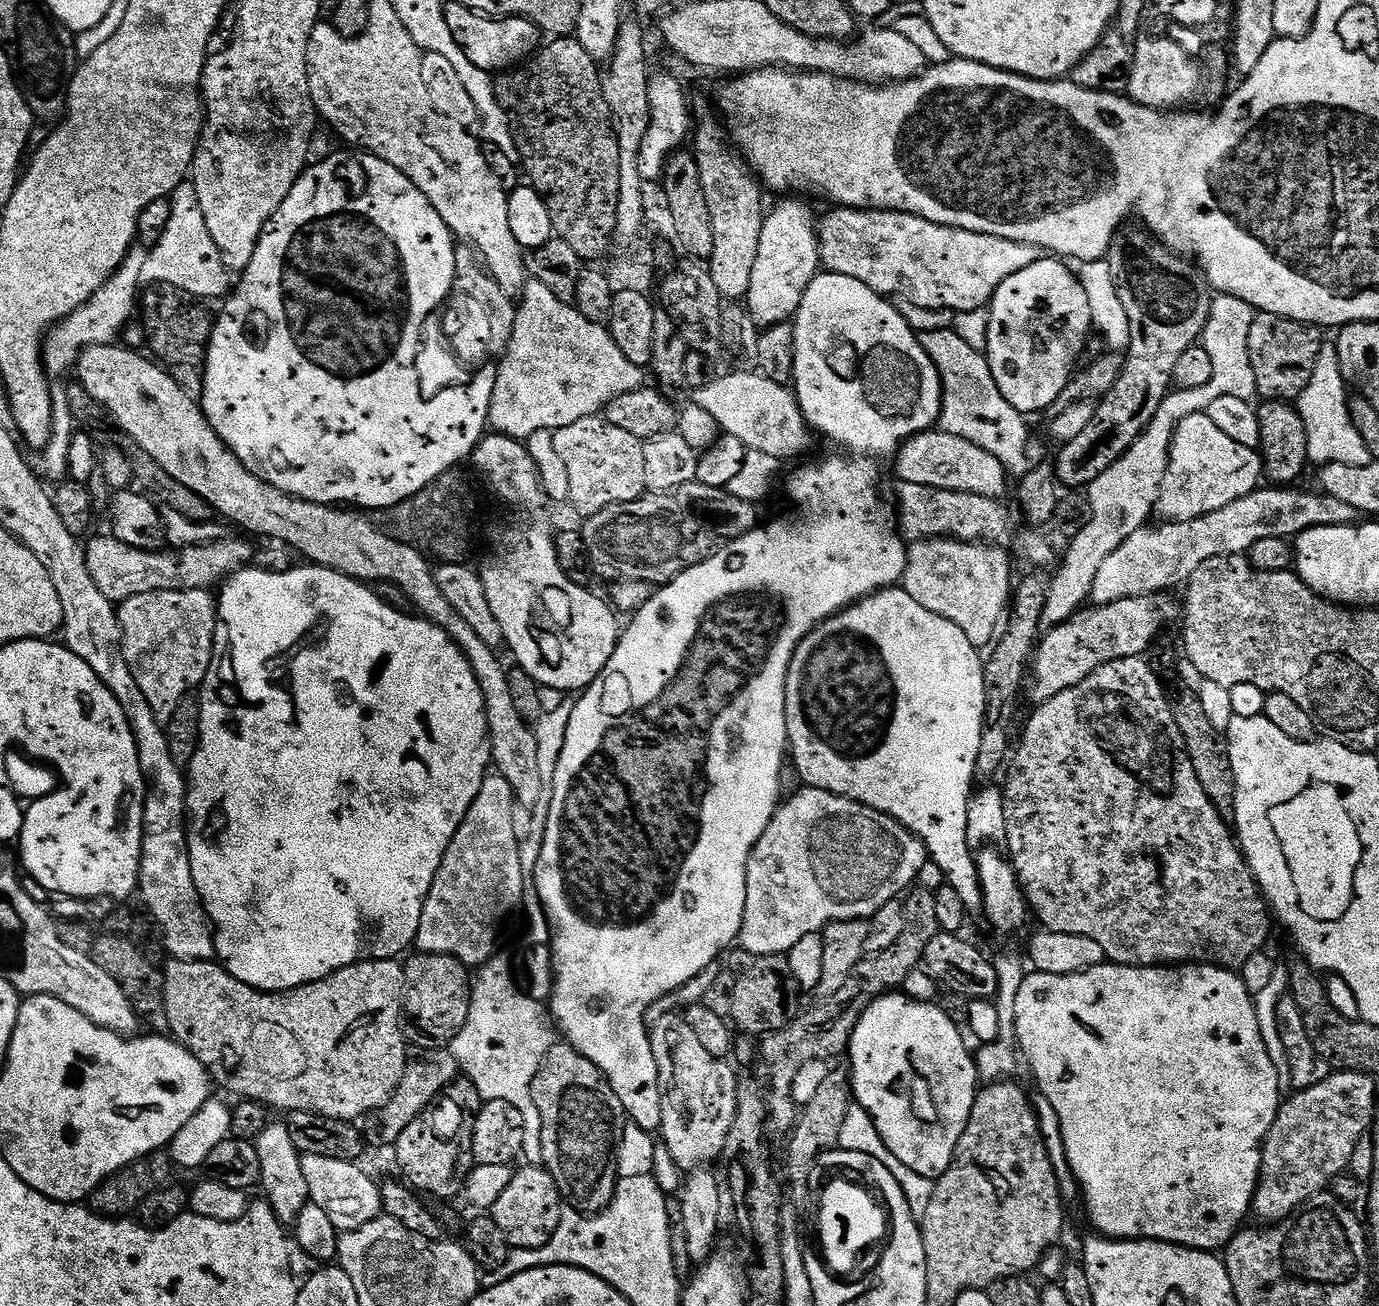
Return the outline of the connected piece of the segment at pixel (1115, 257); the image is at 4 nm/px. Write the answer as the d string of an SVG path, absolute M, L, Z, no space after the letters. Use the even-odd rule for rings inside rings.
M1128 226L1116 233L1111 246L1108 247L1106 269L1118 290L1118 298L1122 298L1126 318L1130 318L1130 346L1123 357L1120 377L1104 399L1095 405L1095 412L1086 430L1083 430L1078 438L1065 443L1059 449L1061 452L1054 456L1057 481L1063 487L1065 484L1065 489L1068 490L1087 489L1088 485L1094 482L1094 478L1098 478L1098 474L1110 470L1110 466L1114 466L1114 462L1118 462L1118 458L1122 458L1122 454L1126 454L1130 445L1148 429L1148 423L1154 418L1158 406L1162 406L1164 397L1173 387L1172 371L1178 363L1178 358L1182 358L1182 354L1186 354L1186 350L1203 337L1204 327L1208 324L1214 296L1211 291L1202 292L1202 290L1210 290L1210 285L1204 279L1199 267L1191 259L1179 254L1176 255L1174 262L1176 272L1158 266L1148 256L1150 250L1138 246L1134 240L1134 236L1146 238L1148 235L1147 231L1139 227Z

